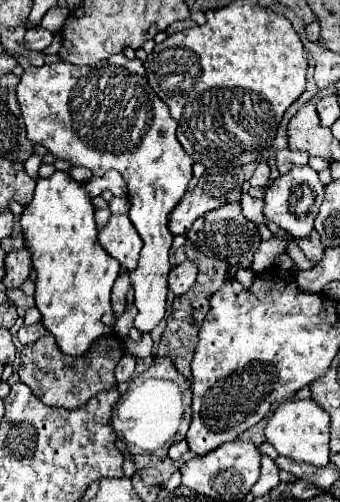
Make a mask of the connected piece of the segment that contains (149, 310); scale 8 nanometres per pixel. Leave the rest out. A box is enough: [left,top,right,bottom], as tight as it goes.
[16,54,194,332]

